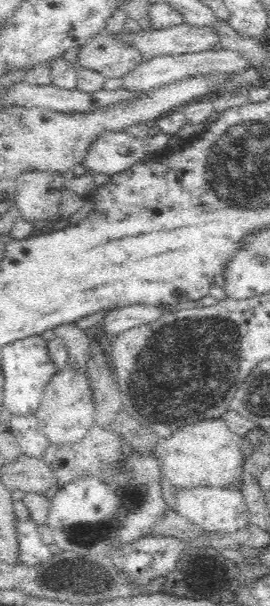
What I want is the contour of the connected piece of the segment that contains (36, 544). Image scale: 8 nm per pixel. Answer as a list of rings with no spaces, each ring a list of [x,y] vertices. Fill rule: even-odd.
[[[16,519],[17,540],[19,540],[19,559],[23,564],[34,566],[52,558],[49,545],[40,537],[40,527],[34,522]]]

